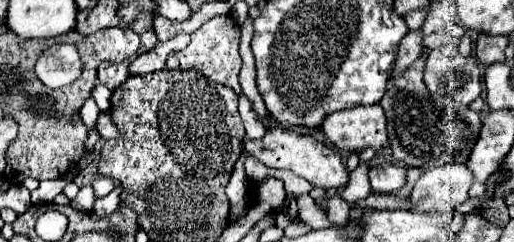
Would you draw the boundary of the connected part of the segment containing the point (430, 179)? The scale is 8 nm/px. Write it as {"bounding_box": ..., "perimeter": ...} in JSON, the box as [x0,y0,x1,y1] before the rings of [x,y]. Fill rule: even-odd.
{"bounding_box":[411,164,475,212],"perimeter":[[[445,164],[421,174],[415,182],[411,200],[417,212],[451,212],[469,198],[475,176],[467,164]]]}

